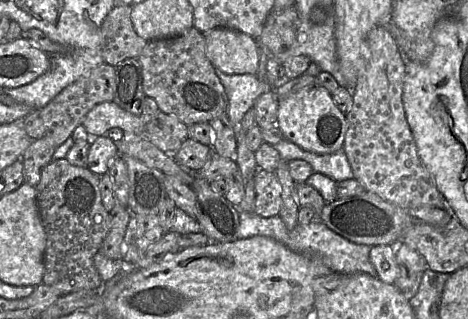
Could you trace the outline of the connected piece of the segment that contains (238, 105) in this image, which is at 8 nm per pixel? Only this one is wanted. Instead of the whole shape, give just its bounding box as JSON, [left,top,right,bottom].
[215,68,275,129]

